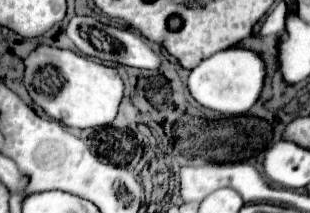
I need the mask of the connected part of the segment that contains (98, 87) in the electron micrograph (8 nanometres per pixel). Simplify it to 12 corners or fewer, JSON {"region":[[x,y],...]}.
{"region":[[40,44],[30,98],[74,128],[108,126],[124,84],[110,66]]}

